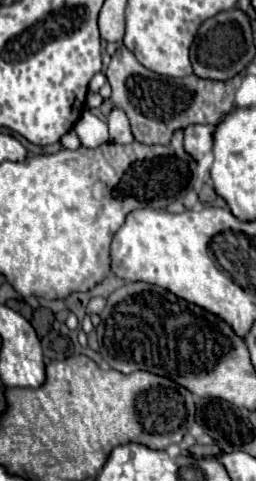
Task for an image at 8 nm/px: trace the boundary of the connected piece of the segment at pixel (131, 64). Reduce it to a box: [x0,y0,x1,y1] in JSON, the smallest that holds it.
[100,45,240,145]

